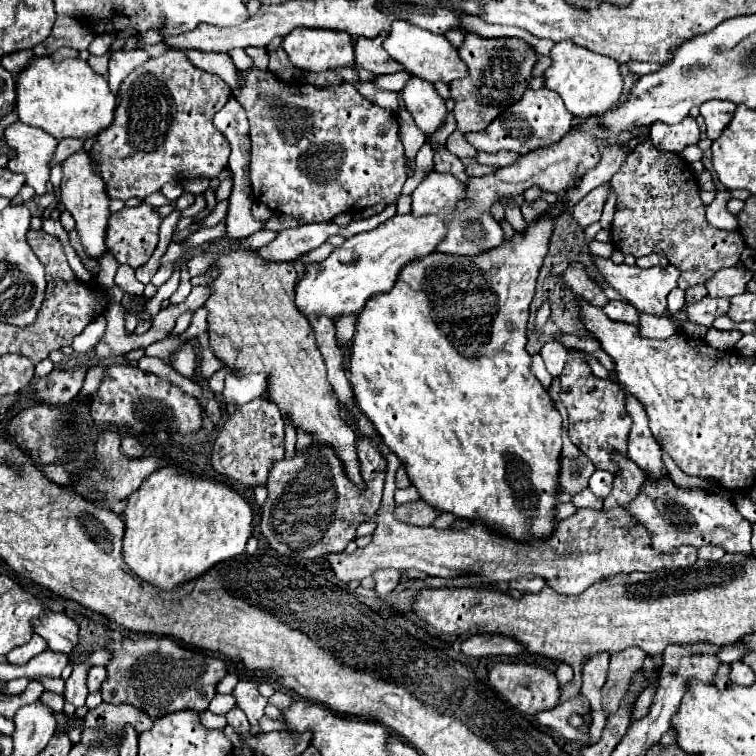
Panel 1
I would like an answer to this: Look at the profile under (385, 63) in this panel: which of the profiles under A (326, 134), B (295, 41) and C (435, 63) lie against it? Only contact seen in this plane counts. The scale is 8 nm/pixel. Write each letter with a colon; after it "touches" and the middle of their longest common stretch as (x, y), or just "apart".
A: apart
B: touches (359, 64)
C: touches (388, 52)

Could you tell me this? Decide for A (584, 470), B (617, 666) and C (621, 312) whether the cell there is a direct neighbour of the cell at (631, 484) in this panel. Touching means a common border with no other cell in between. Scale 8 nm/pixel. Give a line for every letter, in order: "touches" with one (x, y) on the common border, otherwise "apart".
A: apart
B: apart
C: apart

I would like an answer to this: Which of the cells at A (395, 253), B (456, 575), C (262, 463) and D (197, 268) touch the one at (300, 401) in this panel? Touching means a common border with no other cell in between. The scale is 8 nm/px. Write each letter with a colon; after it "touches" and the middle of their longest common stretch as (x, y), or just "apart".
A: touches (296, 305)
B: touches (322, 360)
C: touches (276, 404)
D: touches (213, 264)

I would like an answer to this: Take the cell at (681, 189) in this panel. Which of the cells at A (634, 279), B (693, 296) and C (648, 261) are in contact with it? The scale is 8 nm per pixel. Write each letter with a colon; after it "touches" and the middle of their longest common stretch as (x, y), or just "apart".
A: touches (680, 272)
B: touches (694, 285)
C: touches (658, 254)

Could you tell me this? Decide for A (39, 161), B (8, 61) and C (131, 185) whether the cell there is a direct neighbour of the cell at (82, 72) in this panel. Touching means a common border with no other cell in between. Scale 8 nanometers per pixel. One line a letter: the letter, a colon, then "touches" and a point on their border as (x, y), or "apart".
A: touches (39, 128)
B: touches (25, 68)
C: touches (113, 116)

